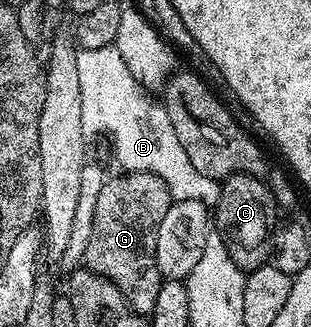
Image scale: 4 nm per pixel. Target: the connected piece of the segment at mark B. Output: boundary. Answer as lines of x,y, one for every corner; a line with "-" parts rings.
117,46
100,50
81,49
78,53
78,73
80,74
80,98
82,99
82,127
87,133
99,132
110,139
110,148
118,159
119,169
127,172
151,172
156,174
165,184
170,185
171,201
191,200
207,206
218,203
219,181
208,178
188,162
188,154
184,154
184,146
180,146
180,138
176,138
176,130
172,130
172,118
168,118
168,110
161,99
153,100
151,93
142,87
136,78
132,78
132,70
124,66
124,58
120,58

